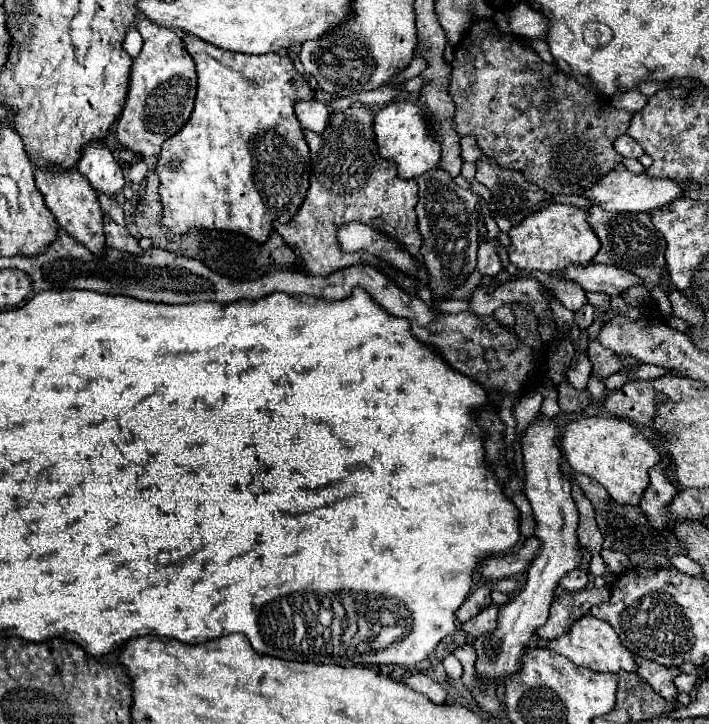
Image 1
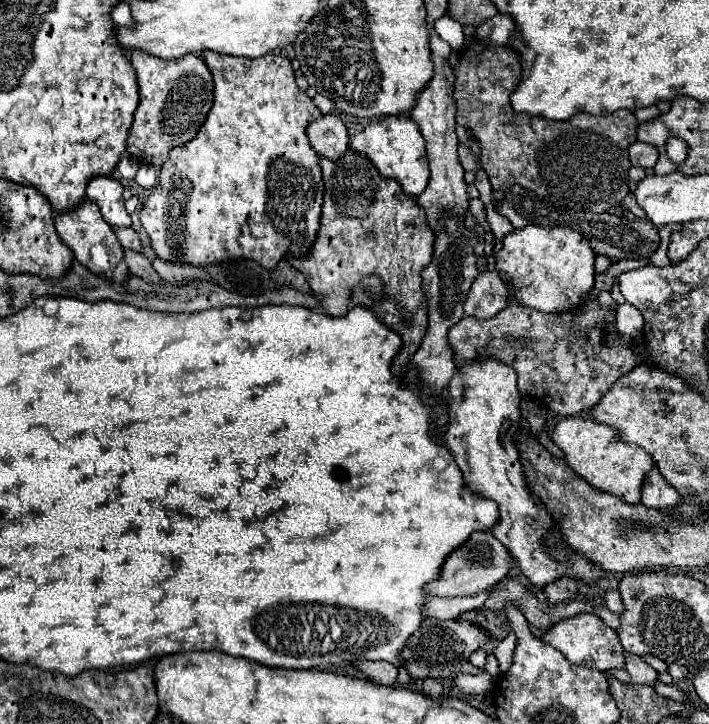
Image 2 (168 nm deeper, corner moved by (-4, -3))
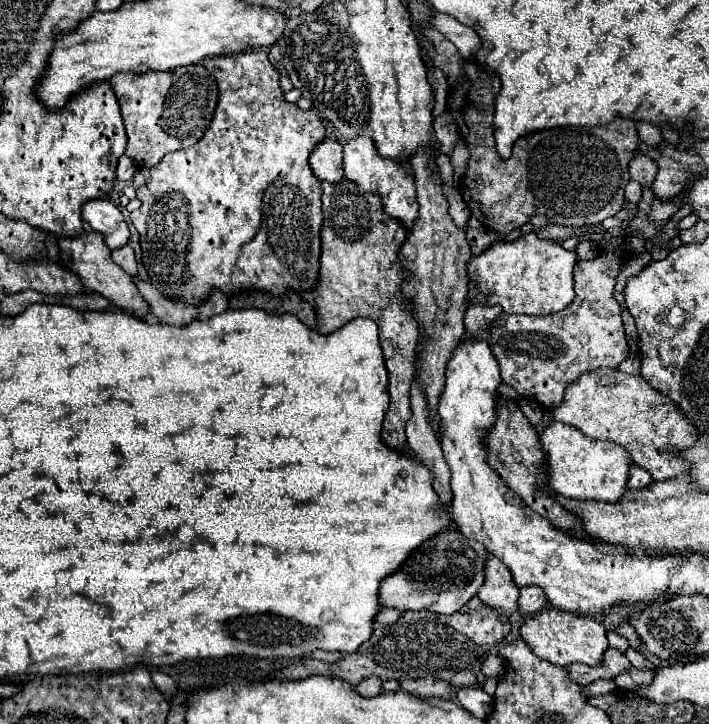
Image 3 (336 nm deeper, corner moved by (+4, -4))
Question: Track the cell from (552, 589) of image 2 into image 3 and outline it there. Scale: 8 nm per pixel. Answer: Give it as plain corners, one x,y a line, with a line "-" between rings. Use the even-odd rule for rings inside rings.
527,586
521,590
519,594
519,612
521,614
533,614
533,612
541,612
547,604
545,592
537,586

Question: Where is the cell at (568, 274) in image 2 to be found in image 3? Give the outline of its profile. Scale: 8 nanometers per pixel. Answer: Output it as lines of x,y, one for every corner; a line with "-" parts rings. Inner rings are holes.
535,232
523,234
515,242
493,242
487,250
473,256
469,262
469,278
475,286
487,296
487,304
499,304
505,314
529,314
529,316
547,316
567,308
575,296
573,292
573,266
577,254
561,248
561,244
551,240
537,238

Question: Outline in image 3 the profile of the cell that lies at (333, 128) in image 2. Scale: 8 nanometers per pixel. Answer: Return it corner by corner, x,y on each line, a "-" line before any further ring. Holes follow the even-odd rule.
325,138
309,156
313,174
323,180
337,184
343,180
343,148
337,140

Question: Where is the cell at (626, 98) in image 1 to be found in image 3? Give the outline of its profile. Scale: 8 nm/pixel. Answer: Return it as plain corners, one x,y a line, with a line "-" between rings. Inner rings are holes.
637,122
637,130
639,130
639,138
647,144
647,146
659,146
663,142
661,130
655,124
649,122

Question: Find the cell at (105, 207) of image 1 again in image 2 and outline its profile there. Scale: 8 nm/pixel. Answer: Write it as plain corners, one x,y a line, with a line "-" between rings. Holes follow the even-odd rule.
119,227
117,233
117,239
119,243
125,247
125,249
133,249
133,251
141,251
141,243
139,243
139,237
135,233
133,227

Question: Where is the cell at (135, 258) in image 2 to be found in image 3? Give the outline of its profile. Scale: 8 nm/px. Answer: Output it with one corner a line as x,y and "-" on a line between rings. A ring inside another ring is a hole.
139,278
135,280
139,292
143,292
143,298
149,302
153,316
169,326
187,326
191,322
195,322
195,318
199,318
197,308
183,304
183,302
175,302
165,298
153,284
149,282
141,282

